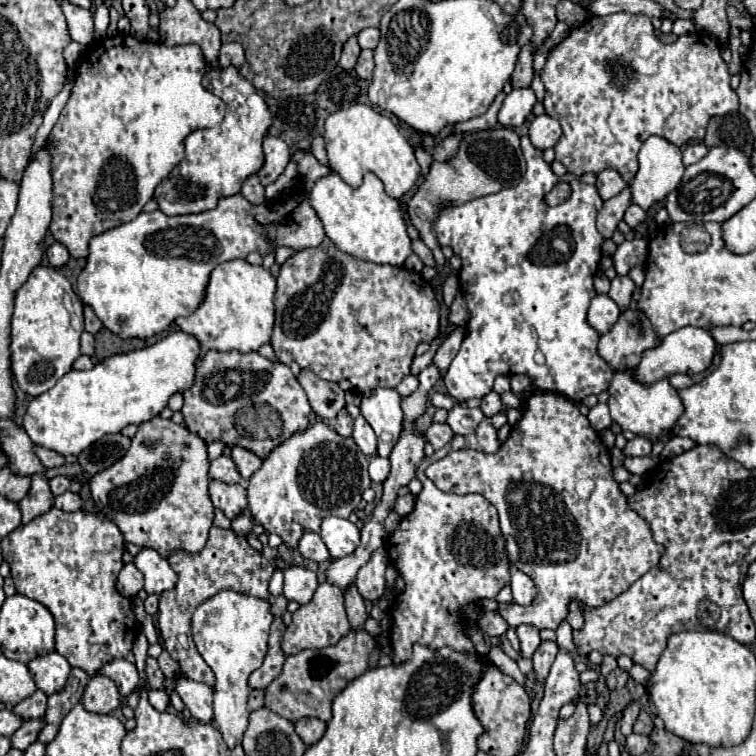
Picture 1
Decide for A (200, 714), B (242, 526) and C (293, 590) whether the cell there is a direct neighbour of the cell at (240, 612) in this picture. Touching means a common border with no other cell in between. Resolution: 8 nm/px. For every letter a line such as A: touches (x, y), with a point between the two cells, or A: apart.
A: touches (212, 707)
B: apart
C: apart

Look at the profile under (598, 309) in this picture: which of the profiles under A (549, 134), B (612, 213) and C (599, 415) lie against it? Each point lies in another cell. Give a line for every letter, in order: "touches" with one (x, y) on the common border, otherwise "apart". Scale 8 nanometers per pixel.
A: apart
B: apart
C: apart

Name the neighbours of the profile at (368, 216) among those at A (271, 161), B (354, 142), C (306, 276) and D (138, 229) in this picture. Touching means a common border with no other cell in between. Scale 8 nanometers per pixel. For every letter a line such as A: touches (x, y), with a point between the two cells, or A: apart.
A: apart
B: touches (362, 181)
C: touches (358, 257)
D: touches (314, 207)

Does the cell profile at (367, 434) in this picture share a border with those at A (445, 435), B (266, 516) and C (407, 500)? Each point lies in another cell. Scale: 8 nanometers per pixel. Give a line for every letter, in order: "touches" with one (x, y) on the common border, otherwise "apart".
A: apart
B: touches (359, 448)
C: apart

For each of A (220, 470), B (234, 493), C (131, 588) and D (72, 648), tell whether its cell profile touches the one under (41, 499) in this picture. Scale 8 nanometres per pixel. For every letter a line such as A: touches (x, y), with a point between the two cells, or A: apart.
A: apart
B: apart
C: apart
D: touches (37, 516)

